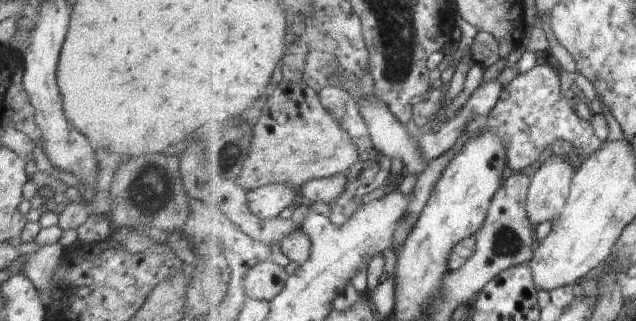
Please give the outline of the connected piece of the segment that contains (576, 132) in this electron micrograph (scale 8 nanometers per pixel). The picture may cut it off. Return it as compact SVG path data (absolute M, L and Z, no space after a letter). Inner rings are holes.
M553 61L537 64L510 82L489 118L492 131L500 135L508 149L509 167L516 174L532 173L547 160L550 150L558 141L569 141L588 158L606 145L606 141L596 135L592 122L578 115L576 100L571 94L562 93L560 72Z

